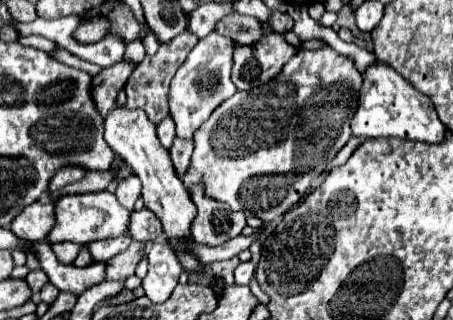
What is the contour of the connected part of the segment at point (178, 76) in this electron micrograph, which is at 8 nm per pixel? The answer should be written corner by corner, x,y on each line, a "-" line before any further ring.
213,31
207,37
199,39
185,63
175,73
169,93
169,113
177,125
177,137
191,139
199,125
203,125
207,117
213,113
213,109
237,91
237,87
231,81
231,53
234,46
231,38

